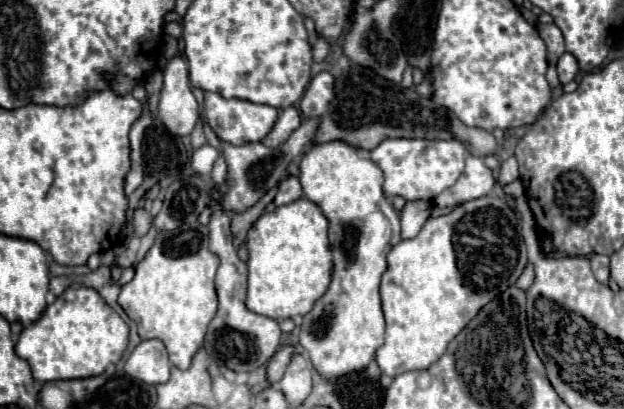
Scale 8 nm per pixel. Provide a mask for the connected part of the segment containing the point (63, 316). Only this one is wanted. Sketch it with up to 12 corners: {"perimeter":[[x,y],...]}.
{"perimeter":[[70,287],[16,353],[40,383],[118,363],[130,329],[96,289]]}

